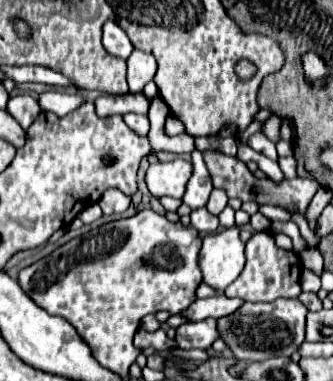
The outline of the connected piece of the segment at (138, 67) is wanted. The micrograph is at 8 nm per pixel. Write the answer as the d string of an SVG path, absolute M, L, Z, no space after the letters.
M134 50L126 64L128 64L128 86L132 92L140 92L156 74L156 60L152 54Z

